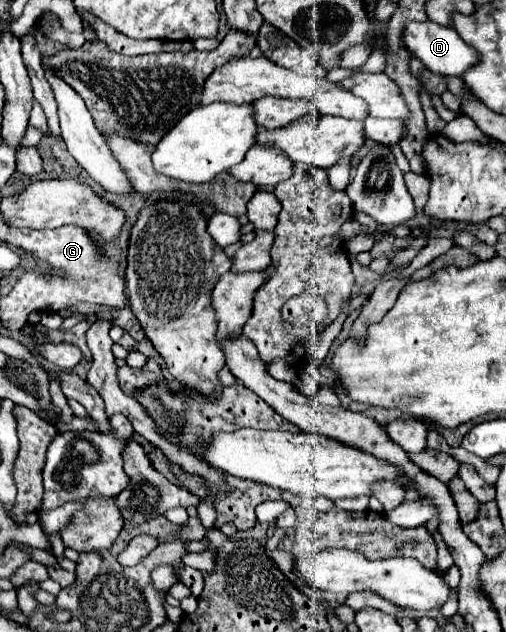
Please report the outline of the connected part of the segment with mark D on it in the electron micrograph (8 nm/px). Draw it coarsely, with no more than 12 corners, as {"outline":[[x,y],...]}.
{"outline":[[409,23],[403,43],[427,69],[461,77],[479,59],[453,27]]}

